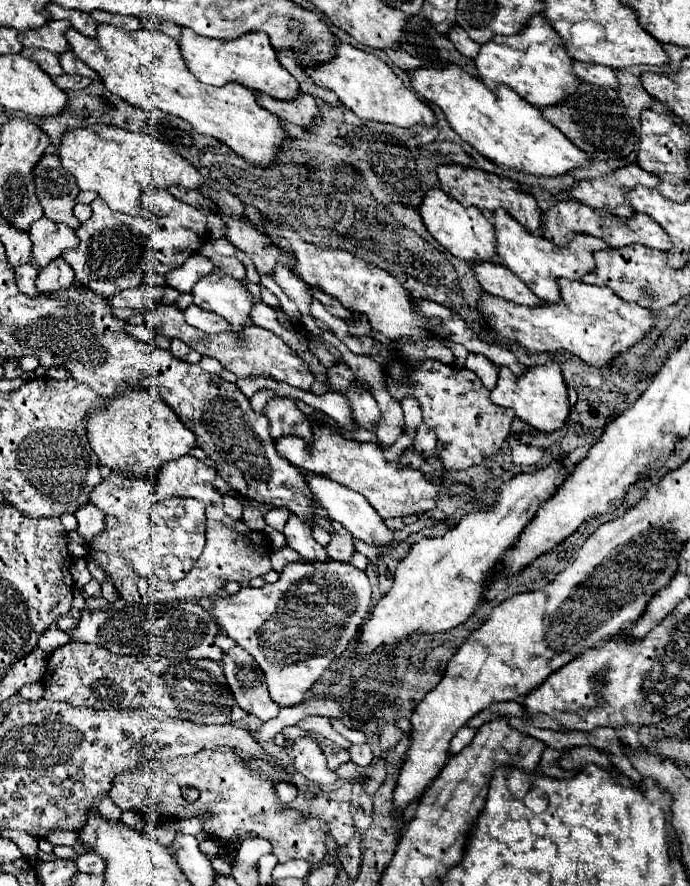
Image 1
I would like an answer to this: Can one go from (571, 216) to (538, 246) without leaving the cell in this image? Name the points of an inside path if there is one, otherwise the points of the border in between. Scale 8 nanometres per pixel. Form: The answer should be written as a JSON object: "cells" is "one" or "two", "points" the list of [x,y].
{"cells":"two","points":[[540,233],[547,240],[552,240],[559,246],[568,245],[571,238],[576,235],[596,236],[603,239],[610,246],[610,249]]}

